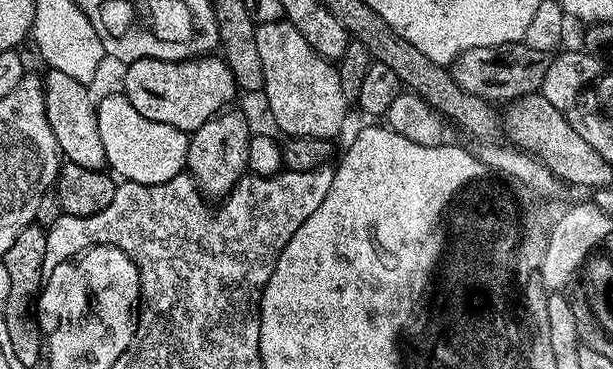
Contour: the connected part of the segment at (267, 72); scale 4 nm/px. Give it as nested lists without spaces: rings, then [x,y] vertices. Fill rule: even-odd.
[[[280,20],[263,23],[256,27],[255,45],[258,49],[258,60],[262,65],[263,95],[269,105],[269,114],[273,122],[282,130],[282,135],[293,137],[313,137],[328,140],[335,139],[337,133],[345,126],[345,105],[347,99],[343,84],[337,75],[337,66],[330,59],[319,56],[303,36],[290,22]]]

